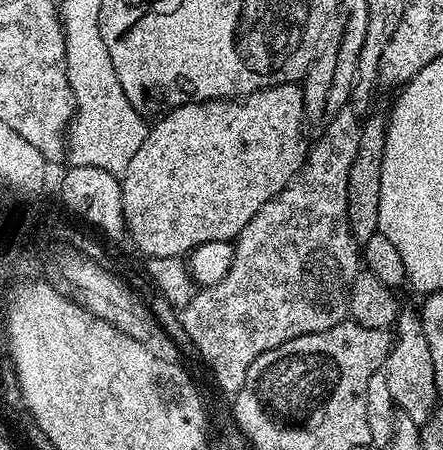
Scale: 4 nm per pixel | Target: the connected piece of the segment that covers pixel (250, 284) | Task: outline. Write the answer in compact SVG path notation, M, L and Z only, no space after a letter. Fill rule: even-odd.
M345 107L345 109L340 109L335 113L336 110L327 118L326 124L322 129L324 134L317 139L316 145L314 141L314 144L309 148L308 156L304 158L304 166L302 166L299 173L293 177L292 181L281 193L271 197L260 208L258 215L254 215L254 219L250 219L250 223L246 223L246 227L240 232L240 236L236 238L232 250L230 271L226 271L226 275L218 283L203 286L199 291L196 291L188 305L179 310L180 321L186 327L186 335L190 335L198 357L201 357L208 364L208 369L212 372L213 379L228 392L225 394L235 395L239 391L246 379L246 371L250 367L250 363L254 363L254 359L258 359L258 355L262 355L266 351L270 351L298 335L310 335L318 331L326 331L330 327L342 323L349 316L348 304L352 294L352 284L356 282L356 274L361 272L362 269L362 253L354 240L352 224L348 221L350 166L354 164L354 155L358 155L358 135L360 134L362 117L361 114L351 107Z

